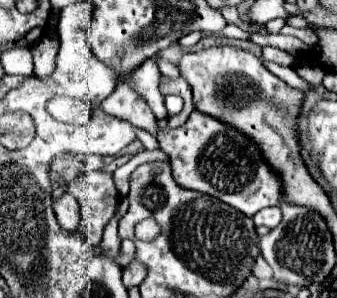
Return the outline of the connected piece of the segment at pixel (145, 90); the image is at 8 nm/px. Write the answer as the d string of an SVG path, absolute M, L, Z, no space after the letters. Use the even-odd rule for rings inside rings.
M150 58L140 68L132 72L132 78L138 78L138 94L148 102L155 117L159 120L168 116L168 110L164 104L164 96L160 92L162 74L156 66L156 62Z

